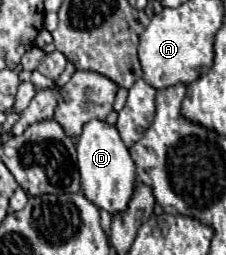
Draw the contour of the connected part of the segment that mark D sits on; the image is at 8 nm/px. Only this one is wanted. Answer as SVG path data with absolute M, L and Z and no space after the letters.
M91 120L83 126L83 132L77 140L79 154L79 174L81 174L81 190L89 202L93 202L99 210L107 210L111 216L127 210L137 182L135 162L123 144L117 128L109 126L101 120Z

